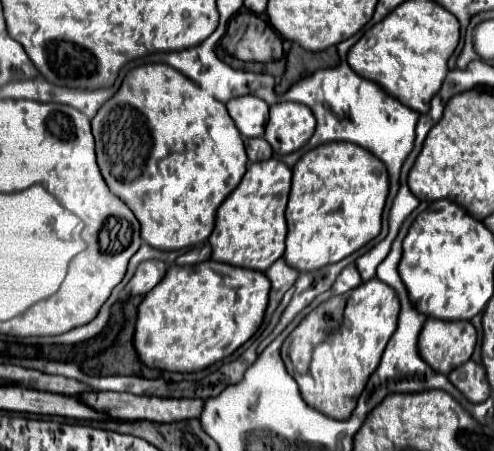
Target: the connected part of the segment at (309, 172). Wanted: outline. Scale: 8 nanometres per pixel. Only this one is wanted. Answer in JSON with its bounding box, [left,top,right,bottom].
[283,142,389,272]

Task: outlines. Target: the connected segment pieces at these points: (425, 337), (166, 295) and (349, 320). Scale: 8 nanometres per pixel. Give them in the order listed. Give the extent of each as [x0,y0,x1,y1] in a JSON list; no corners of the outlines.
[[419,318,477,374],[135,260,271,372],[281,278,399,420]]

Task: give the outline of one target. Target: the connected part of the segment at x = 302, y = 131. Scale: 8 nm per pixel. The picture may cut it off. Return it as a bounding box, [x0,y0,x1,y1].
[265,102,315,154]

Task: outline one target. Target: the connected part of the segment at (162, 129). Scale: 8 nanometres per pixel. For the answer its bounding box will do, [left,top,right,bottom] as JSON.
[91,64,247,250]

